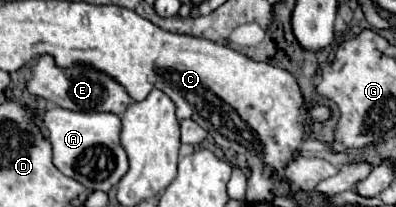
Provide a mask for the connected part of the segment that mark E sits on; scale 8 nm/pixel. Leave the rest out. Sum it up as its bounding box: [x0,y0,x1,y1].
[27,55,131,115]

